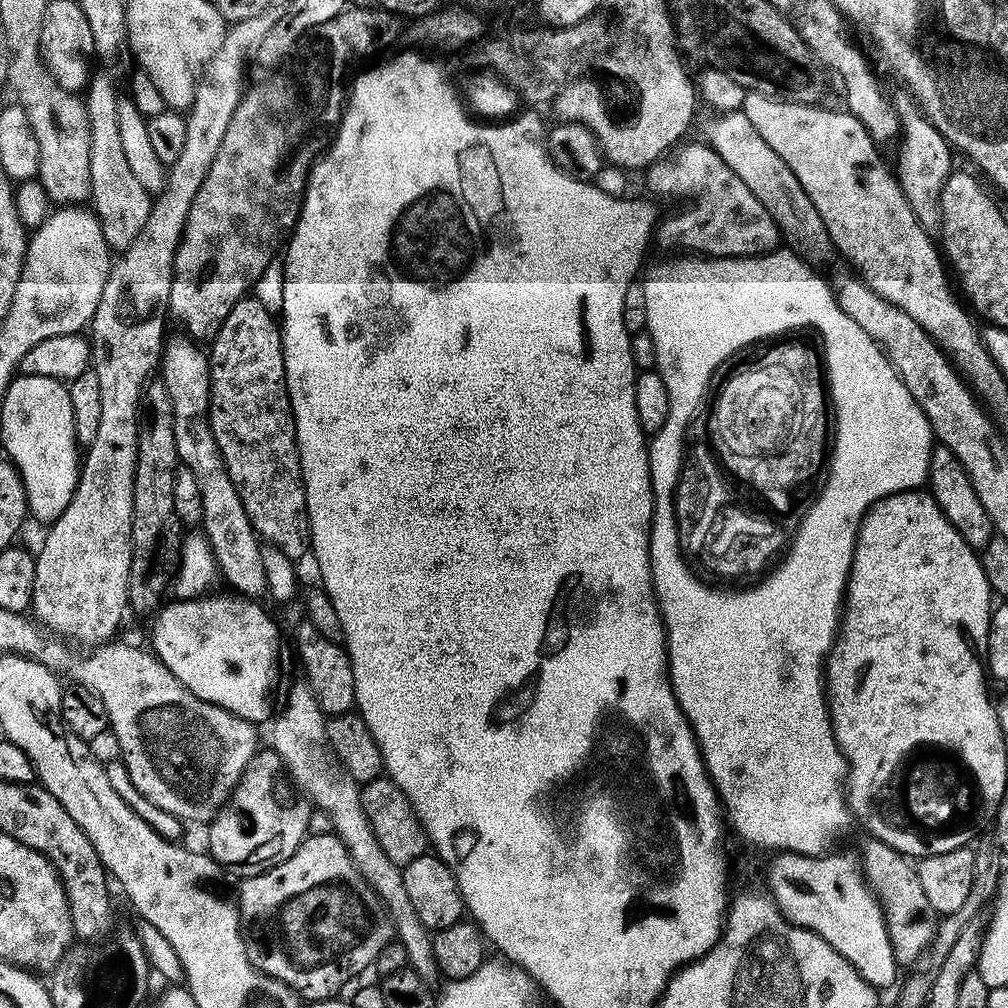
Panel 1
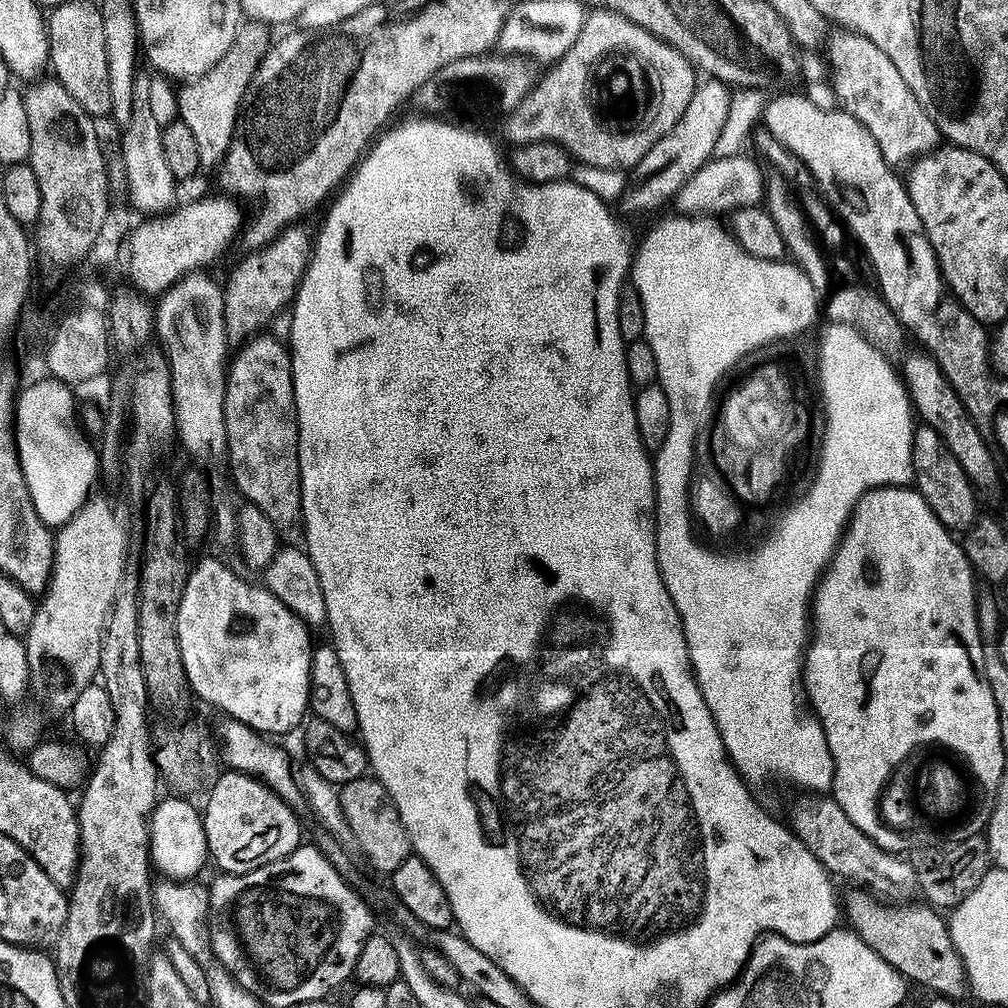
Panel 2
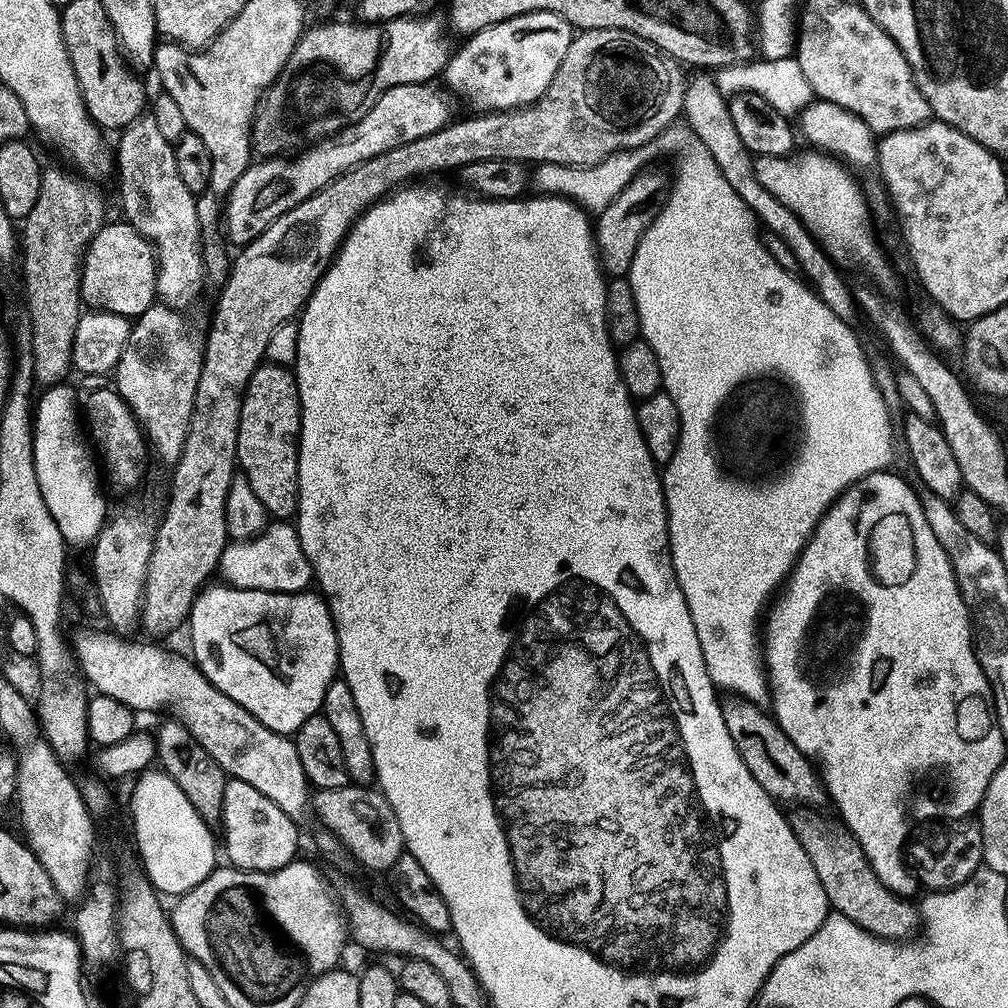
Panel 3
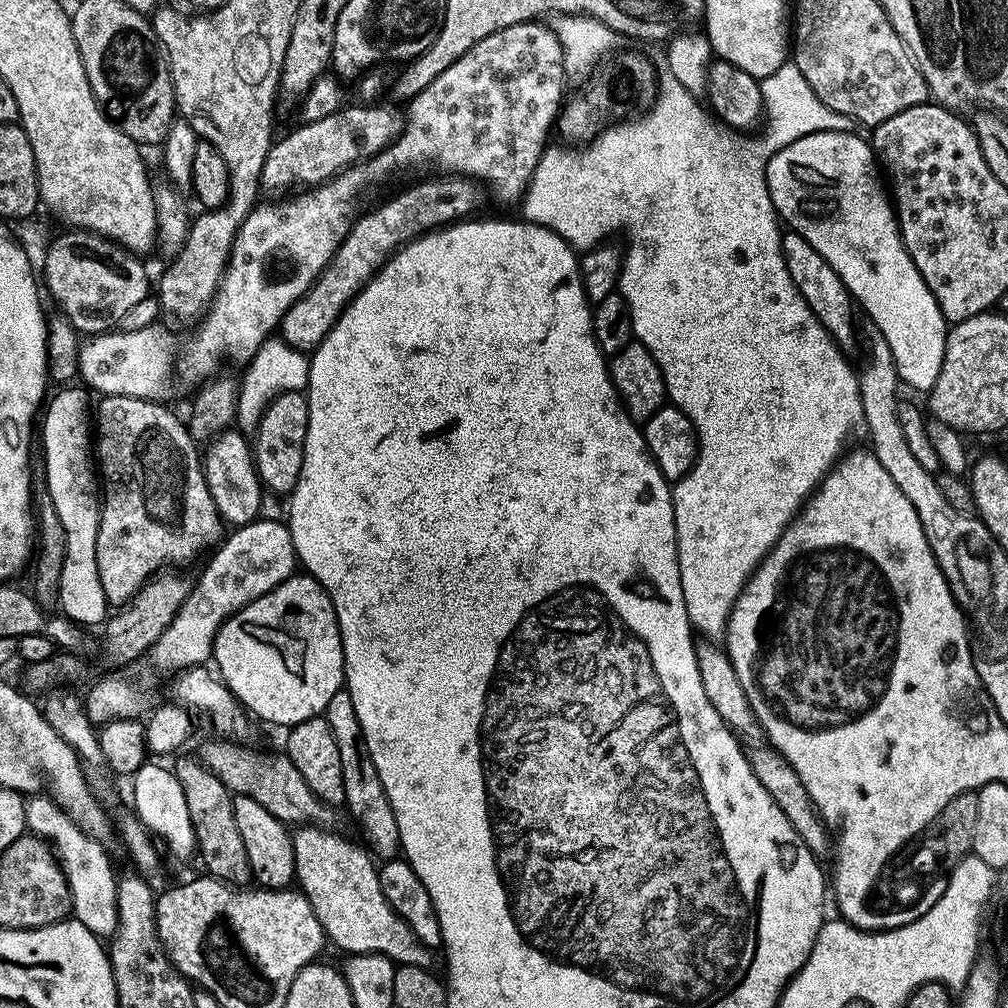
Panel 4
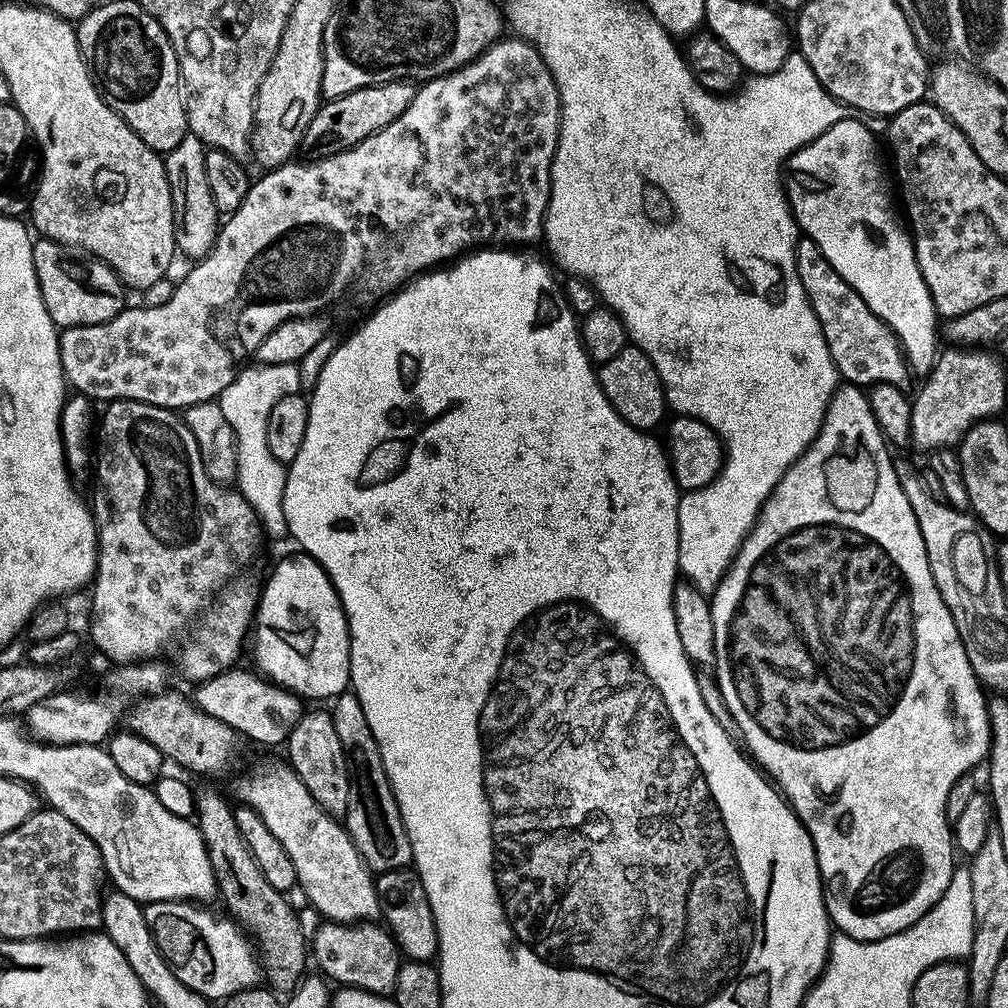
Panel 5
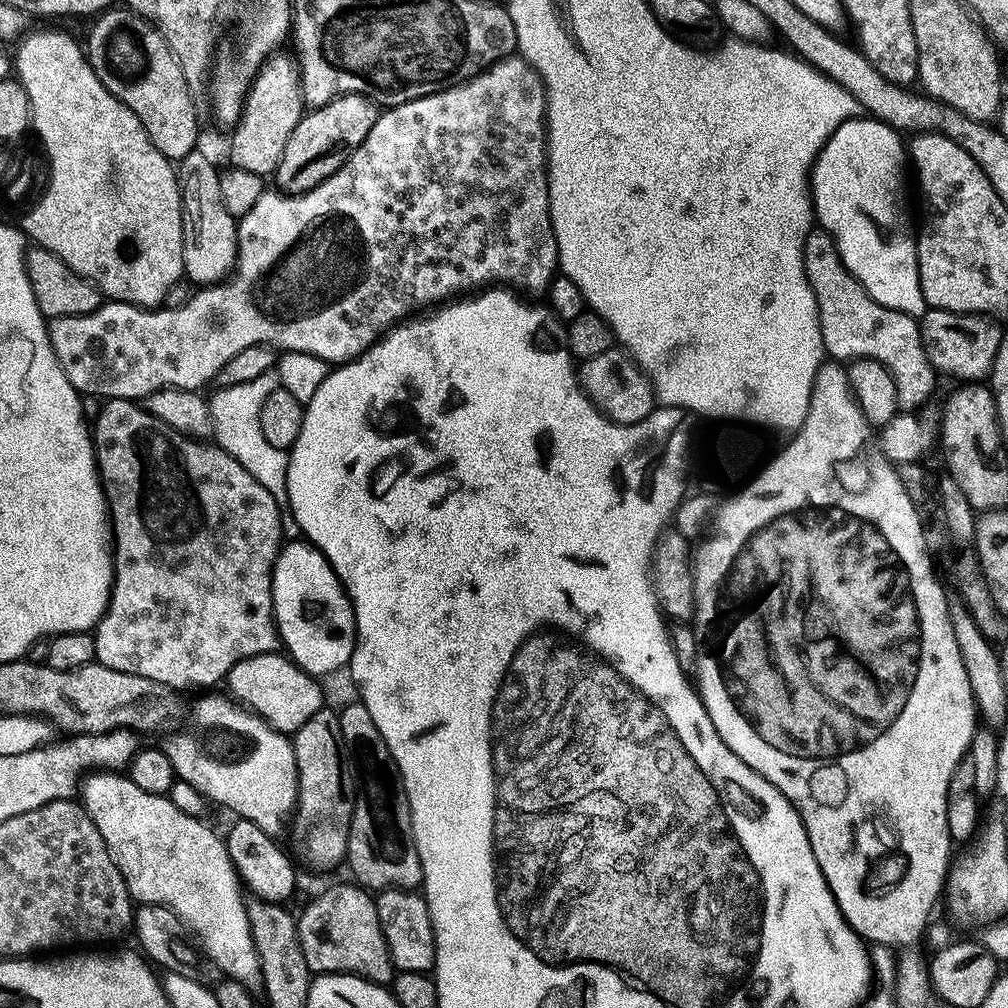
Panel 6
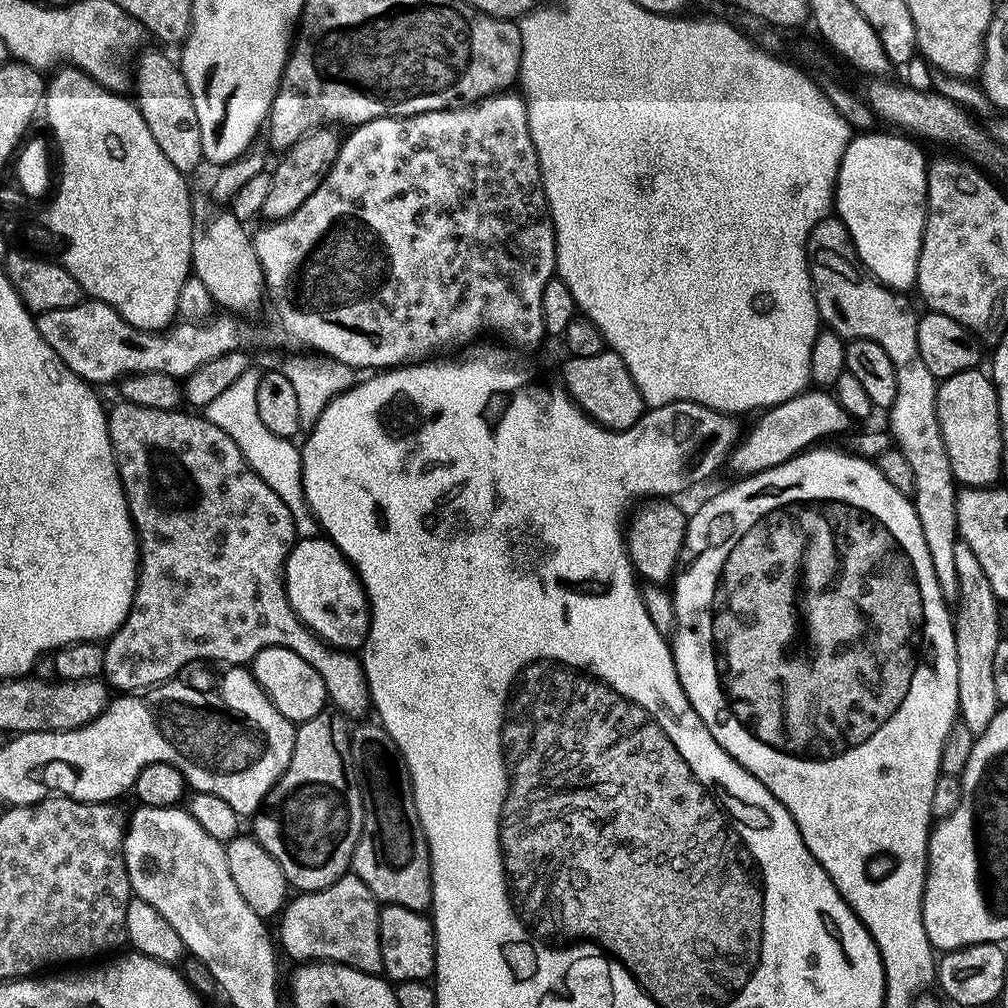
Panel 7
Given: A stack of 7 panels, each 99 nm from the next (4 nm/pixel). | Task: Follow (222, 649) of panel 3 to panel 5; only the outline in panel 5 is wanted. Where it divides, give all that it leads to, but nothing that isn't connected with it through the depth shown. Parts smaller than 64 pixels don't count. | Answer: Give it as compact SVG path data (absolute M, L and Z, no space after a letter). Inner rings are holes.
M295 554L280 560L272 568L268 581L258 592L254 627L250 632L250 652L256 659L255 671L271 683L296 693L305 701L331 701L349 687L350 634L342 602L326 574L326 570L312 556Z

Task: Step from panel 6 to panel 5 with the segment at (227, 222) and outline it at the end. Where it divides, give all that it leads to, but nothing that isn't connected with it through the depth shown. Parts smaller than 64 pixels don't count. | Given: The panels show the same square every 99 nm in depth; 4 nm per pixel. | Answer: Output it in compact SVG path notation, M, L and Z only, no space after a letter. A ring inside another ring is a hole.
M191 134L182 138L174 150L163 157L166 178L172 191L172 209L176 219L176 250L181 257L189 256L189 261L196 262L207 256L216 244L216 233L222 227L220 211L214 206L210 195L210 186L206 183L206 164L204 154L206 145Z

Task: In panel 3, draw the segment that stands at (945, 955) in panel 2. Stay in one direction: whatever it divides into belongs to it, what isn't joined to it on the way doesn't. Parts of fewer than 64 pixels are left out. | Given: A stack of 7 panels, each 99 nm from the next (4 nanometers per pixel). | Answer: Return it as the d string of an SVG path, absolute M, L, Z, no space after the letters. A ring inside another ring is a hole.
M816 810L793 812L796 813L790 816L792 829L798 842L802 842L802 850L806 850L806 858L810 858L810 866L814 866L814 874L818 874L818 882L822 882L829 909L862 926L872 936L893 942L907 941L921 923L917 905L911 899L896 895L880 881L851 830L843 826L832 828L831 822L820 816L824 814Z

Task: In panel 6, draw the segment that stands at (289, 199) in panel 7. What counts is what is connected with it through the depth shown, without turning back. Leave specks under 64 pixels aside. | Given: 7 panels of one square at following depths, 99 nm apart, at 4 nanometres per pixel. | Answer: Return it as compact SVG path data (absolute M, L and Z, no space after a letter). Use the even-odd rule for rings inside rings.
M347 92L344 96L333 96L326 106L305 111L304 117L294 126L290 139L286 142L286 150L282 154L282 162L278 162L274 173L275 187L279 191L297 196L303 192L314 190L326 178L330 178L343 164L362 146L366 134L374 130L374 122L378 122L381 109L376 101L359 92Z

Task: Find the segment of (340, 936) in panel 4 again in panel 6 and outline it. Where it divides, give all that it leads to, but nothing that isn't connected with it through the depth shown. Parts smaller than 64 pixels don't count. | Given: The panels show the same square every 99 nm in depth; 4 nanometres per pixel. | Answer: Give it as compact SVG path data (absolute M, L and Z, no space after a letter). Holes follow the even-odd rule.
M204 694L200 701L193 708L190 708L190 716L192 712L192 721L189 722L188 728L181 727L179 730L173 731L168 741L162 744L164 754L172 763L172 771L181 781L189 783L194 790L198 791L209 801L217 800L224 808L229 808L235 815L242 820L254 822L254 826L262 826L262 830L266 830L266 834L270 834L274 838L279 837L279 832L285 831L286 825L289 823L290 817L293 815L296 807L296 793L298 791L298 761L296 758L296 750L293 741L287 735L274 729L262 717L257 716L255 712L244 707L242 704L233 702L227 695L208 696L212 694Z

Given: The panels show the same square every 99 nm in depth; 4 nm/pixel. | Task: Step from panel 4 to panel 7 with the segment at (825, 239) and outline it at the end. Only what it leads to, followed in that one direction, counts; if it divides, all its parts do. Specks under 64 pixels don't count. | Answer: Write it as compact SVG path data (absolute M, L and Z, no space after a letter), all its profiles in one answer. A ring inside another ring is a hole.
M892 130L880 131L861 131L848 141L836 175L834 212L850 234L857 261L888 288L908 290L904 288L911 289L915 285L918 258L922 250L924 223L928 213L929 161L924 160L924 152L915 144L915 139Z

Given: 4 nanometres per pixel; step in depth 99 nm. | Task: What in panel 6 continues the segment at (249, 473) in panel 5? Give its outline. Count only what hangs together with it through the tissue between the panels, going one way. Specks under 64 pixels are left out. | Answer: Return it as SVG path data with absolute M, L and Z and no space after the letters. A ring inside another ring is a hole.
M271 371L254 378L254 382L216 390L210 396L210 403L215 443L228 451L235 460L242 462L242 466L246 466L246 470L250 470L250 474L254 474L254 478L258 478L258 482L262 482L262 486L266 486L266 490L270 490L276 500L283 501L288 494L289 453L266 442L266 434L262 434L260 421L266 398L277 387L277 373Z

